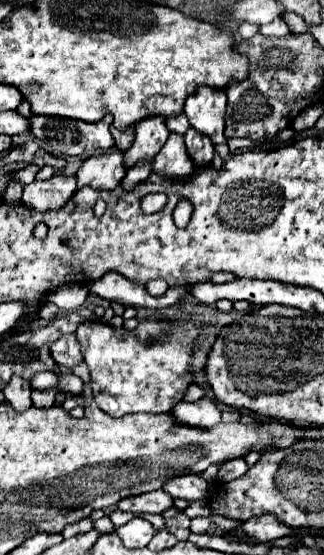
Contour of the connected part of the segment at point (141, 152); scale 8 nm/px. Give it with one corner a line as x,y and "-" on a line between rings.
150,116
136,124
136,140
126,150
126,168
134,166
138,160
154,160
158,150
168,140
166,120
160,116

